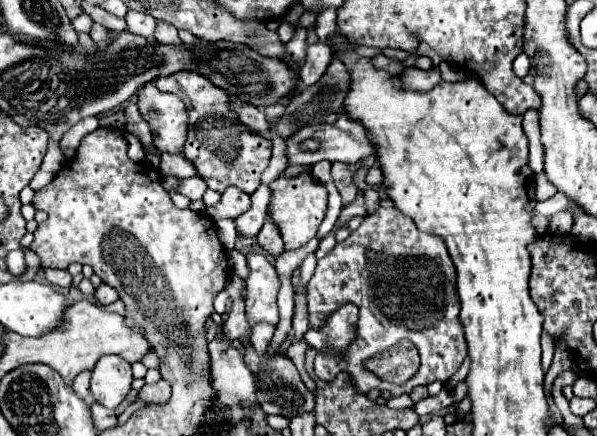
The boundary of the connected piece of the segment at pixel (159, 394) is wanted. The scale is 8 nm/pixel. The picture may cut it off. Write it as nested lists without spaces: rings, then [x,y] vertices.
[[[159,379],[155,385],[143,385],[137,399],[147,401],[147,403],[155,403],[155,405],[165,405],[169,395],[171,395],[171,385],[165,379]]]

